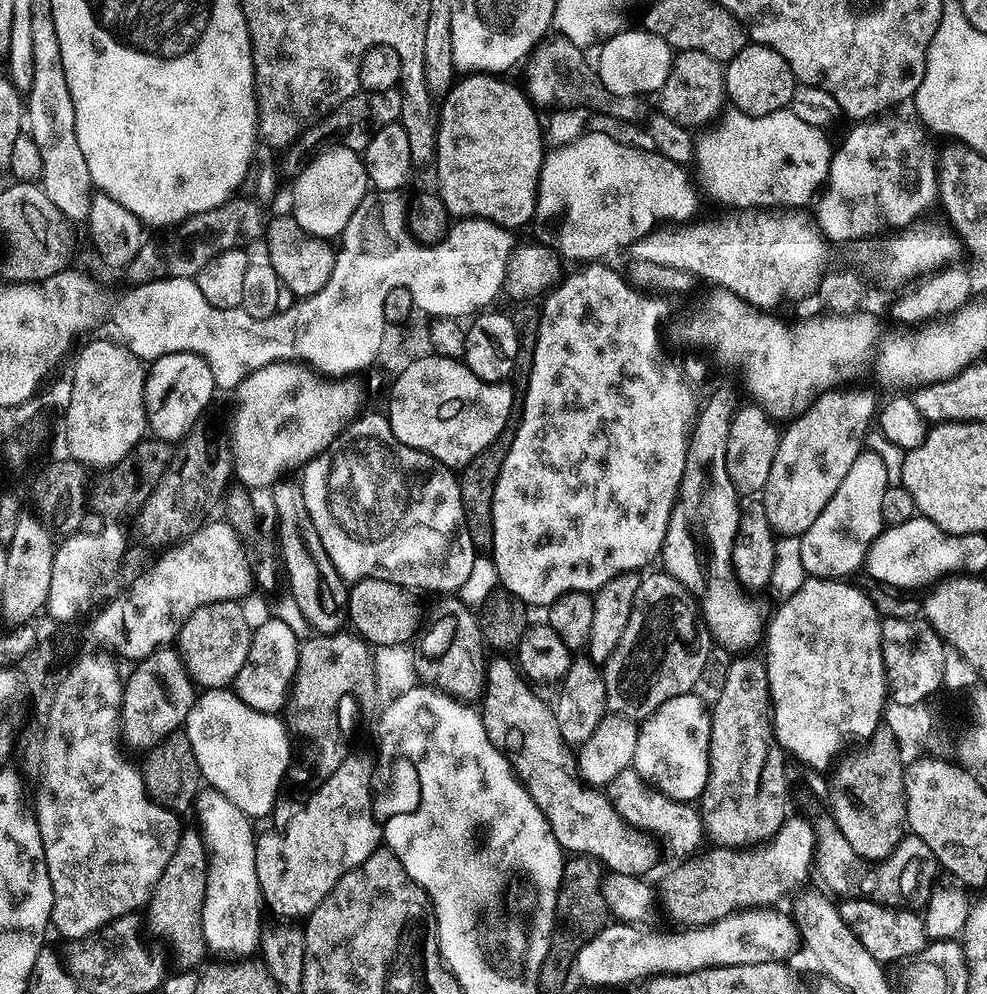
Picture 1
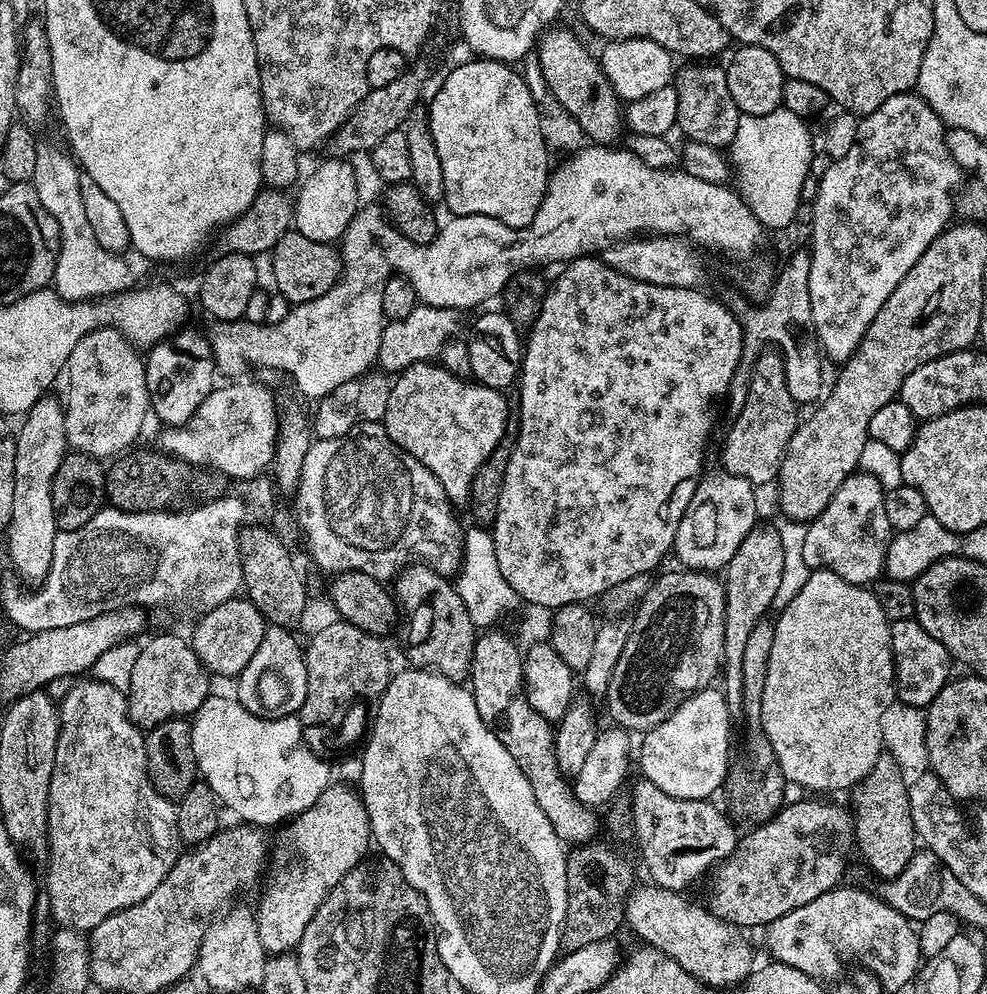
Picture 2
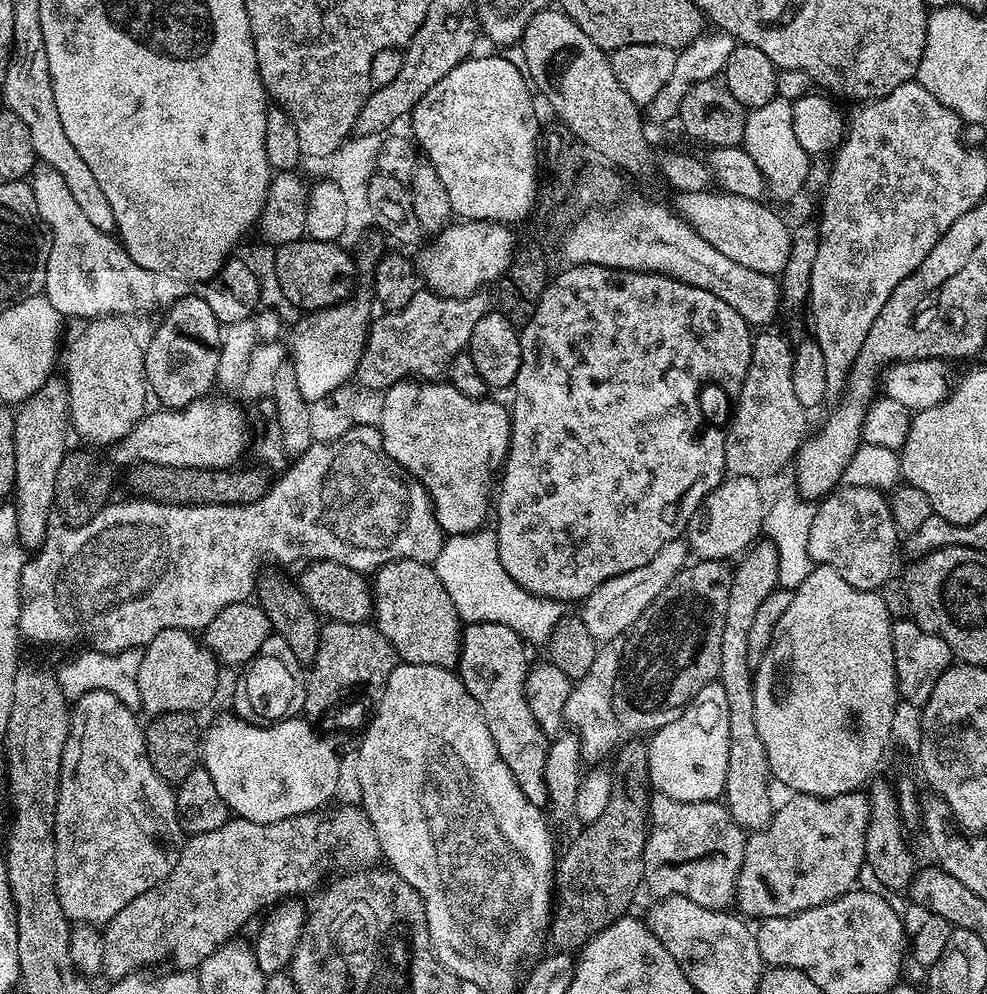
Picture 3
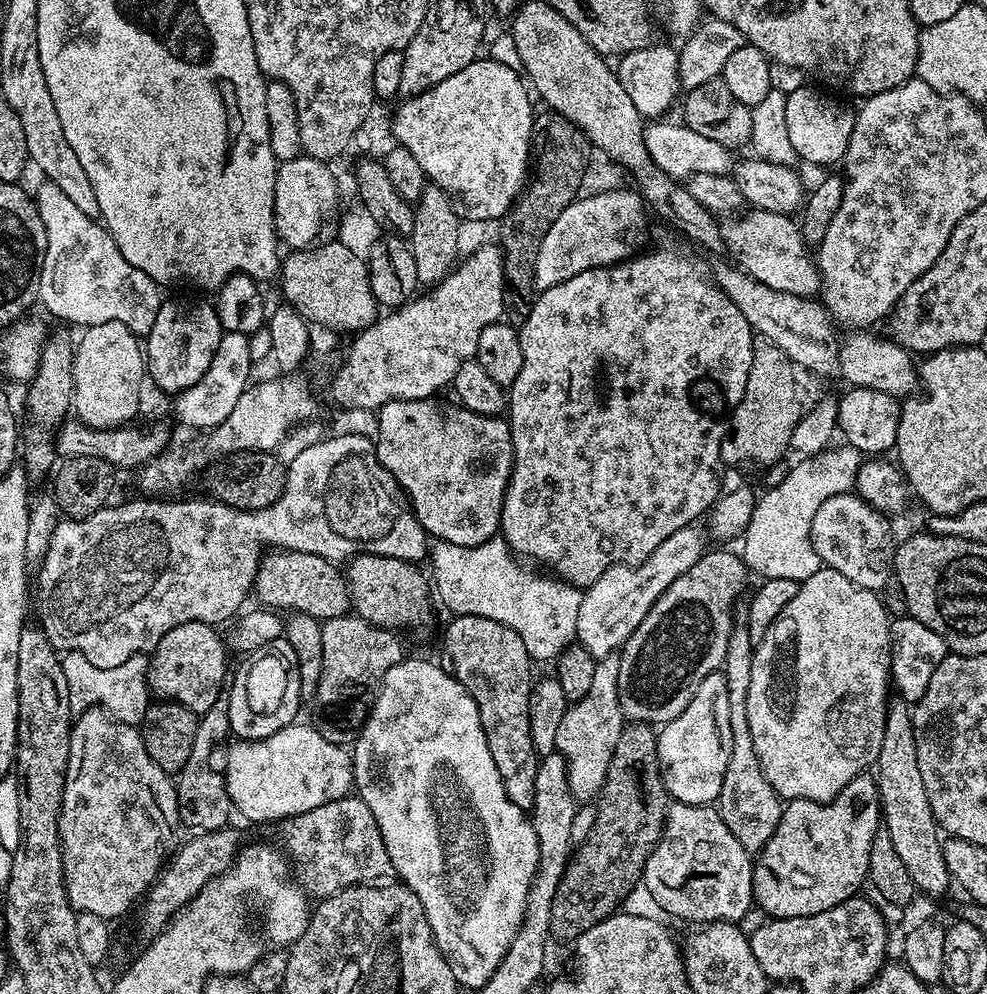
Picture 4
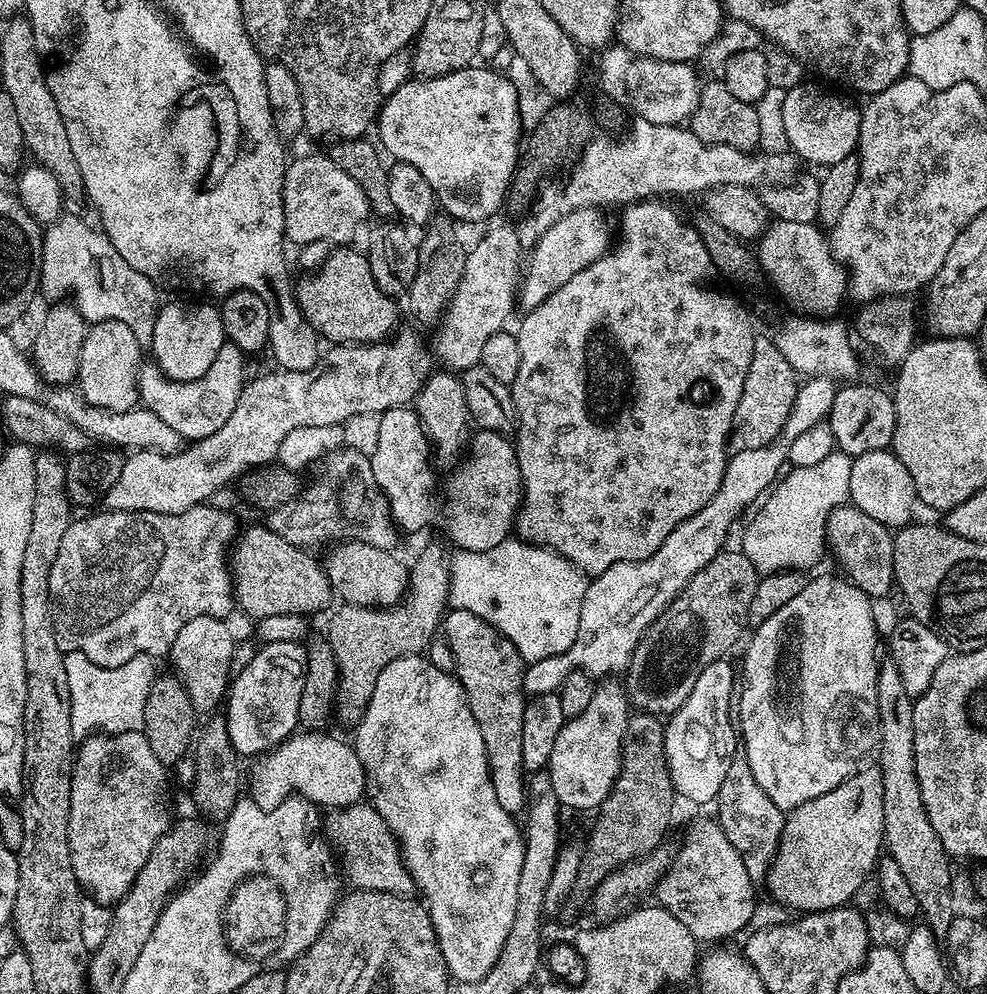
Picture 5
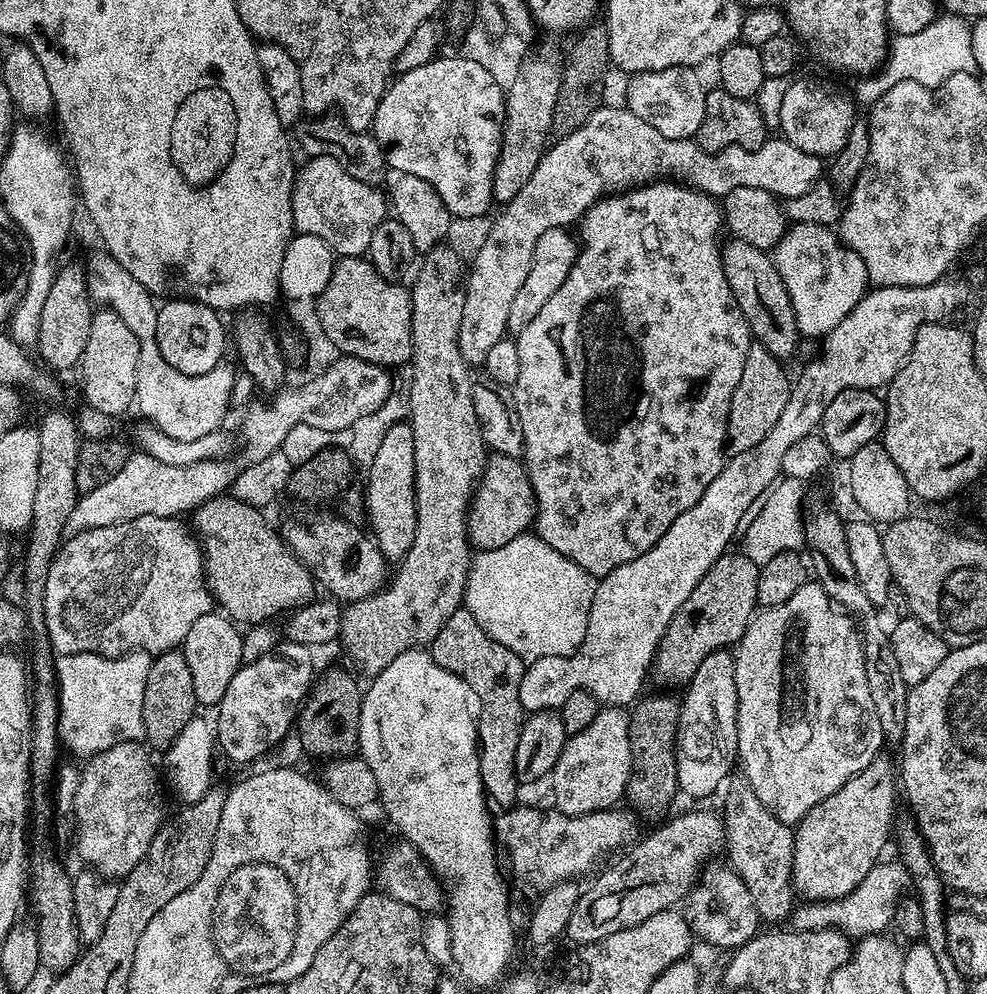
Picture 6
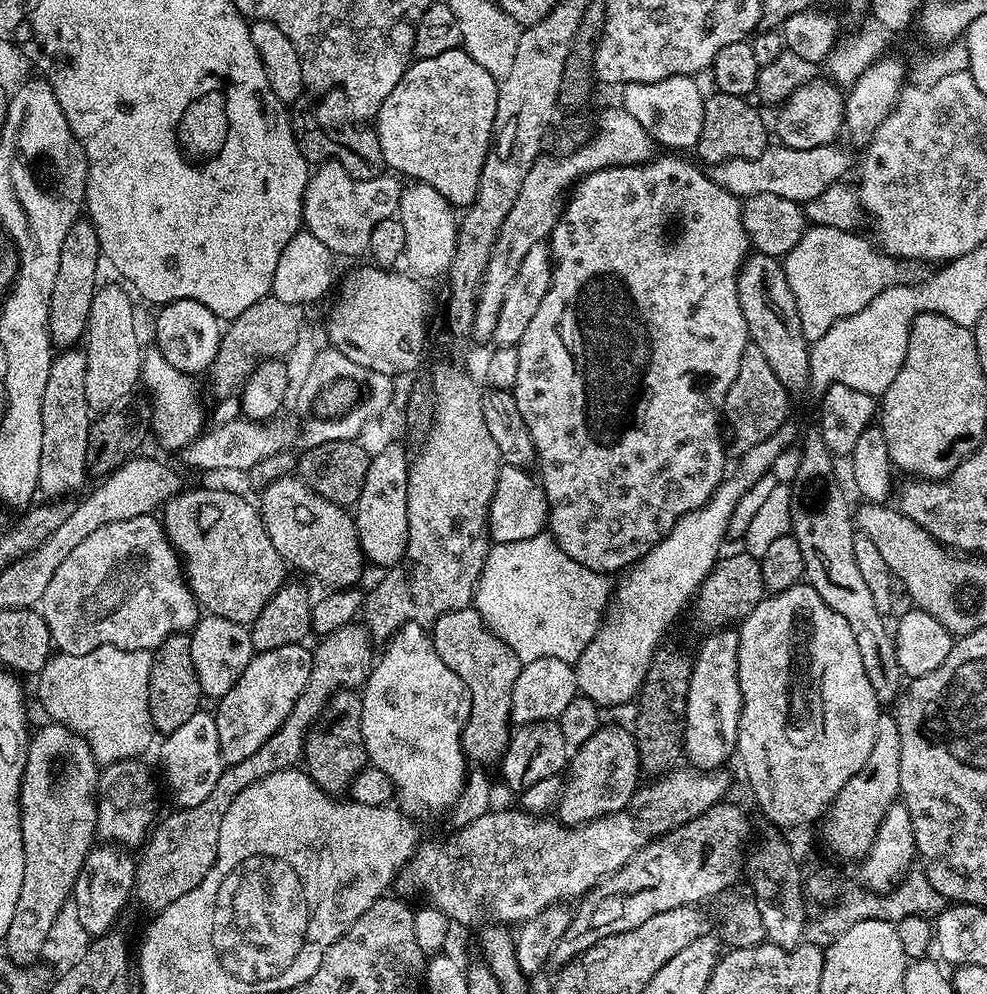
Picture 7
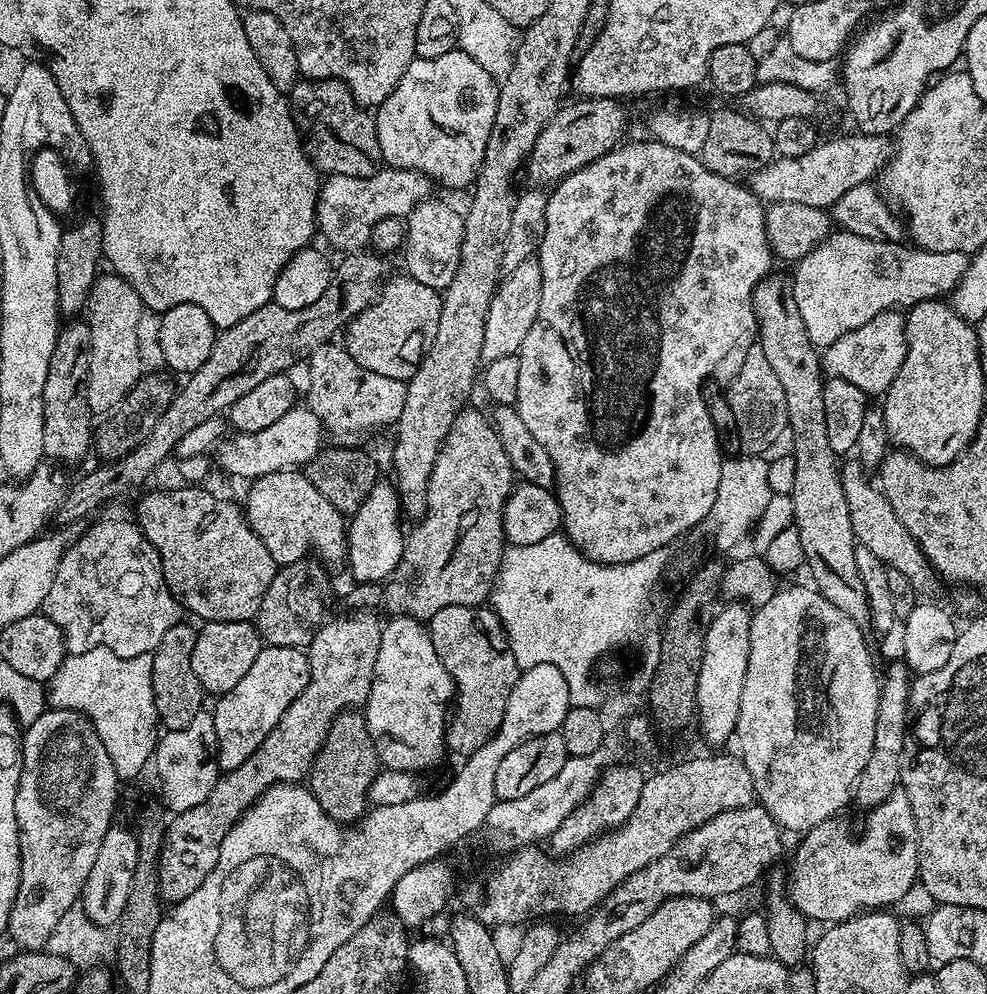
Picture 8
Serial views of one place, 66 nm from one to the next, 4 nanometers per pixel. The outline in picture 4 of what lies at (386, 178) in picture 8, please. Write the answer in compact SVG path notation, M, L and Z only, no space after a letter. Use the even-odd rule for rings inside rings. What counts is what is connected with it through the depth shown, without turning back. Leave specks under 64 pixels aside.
M298 155L292 161L281 163L276 170L274 190L274 226L277 237L288 250L299 250L317 243L316 235L328 220L342 197L337 184L337 173L331 172L325 161L313 156ZM285 244L285 245L284 245Z

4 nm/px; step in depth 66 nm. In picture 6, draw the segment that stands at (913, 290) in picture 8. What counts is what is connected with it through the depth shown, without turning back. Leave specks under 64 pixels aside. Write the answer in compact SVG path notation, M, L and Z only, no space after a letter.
M792 224L784 236L777 242L771 258L778 266L778 274L782 274L782 282L786 282L786 290L790 294L790 302L794 306L794 318L798 322L801 337L817 336L823 338L858 306L870 285L866 274L866 262L844 245L839 235L827 224Z

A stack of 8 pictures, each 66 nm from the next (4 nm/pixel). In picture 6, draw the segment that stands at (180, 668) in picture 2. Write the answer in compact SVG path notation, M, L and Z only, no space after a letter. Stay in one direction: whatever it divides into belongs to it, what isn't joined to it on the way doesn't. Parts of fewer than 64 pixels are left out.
M219 611L207 612L202 614L202 618L198 618L198 622L194 622L194 626L190 626L190 634L186 634L182 651L186 666L190 666L190 675L194 677L197 705L219 705L222 694L226 694L226 686L230 686L230 678L234 678L240 665L244 663L241 629Z

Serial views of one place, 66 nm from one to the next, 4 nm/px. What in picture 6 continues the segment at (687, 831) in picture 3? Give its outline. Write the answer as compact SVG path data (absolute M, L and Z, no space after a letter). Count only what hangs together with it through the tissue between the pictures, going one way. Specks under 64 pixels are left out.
M713 863L701 871L696 885L682 901L682 915L699 939L701 936L716 948L735 950L755 938L761 931L762 921L750 898L750 890L746 890L746 882L742 882L731 866L721 864Z

